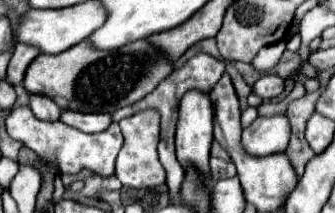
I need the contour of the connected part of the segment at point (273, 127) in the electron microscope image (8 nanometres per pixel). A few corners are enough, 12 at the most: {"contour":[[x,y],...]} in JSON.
{"contour":[[285,114],[257,118],[243,130],[251,156],[285,152],[291,126]]}

